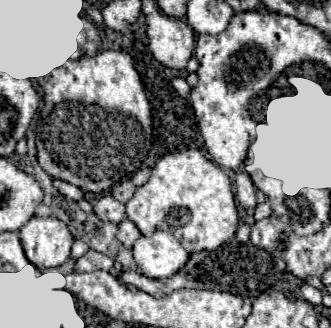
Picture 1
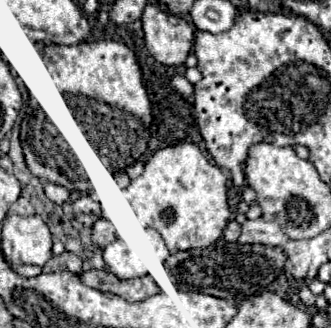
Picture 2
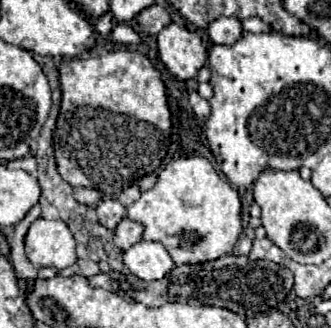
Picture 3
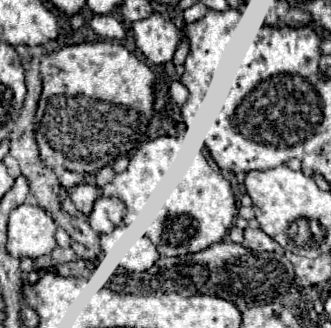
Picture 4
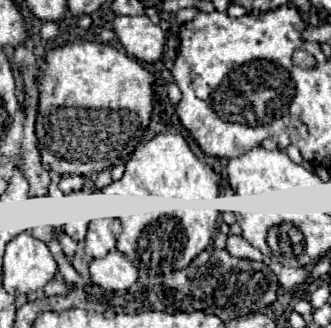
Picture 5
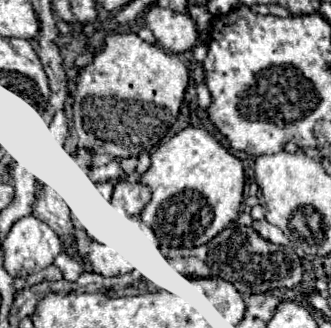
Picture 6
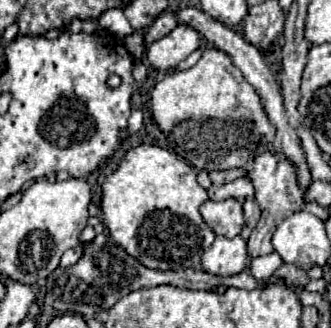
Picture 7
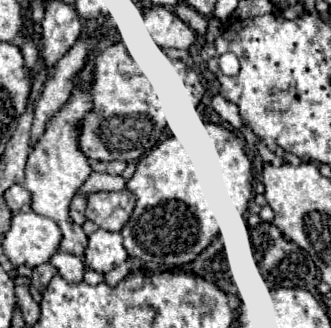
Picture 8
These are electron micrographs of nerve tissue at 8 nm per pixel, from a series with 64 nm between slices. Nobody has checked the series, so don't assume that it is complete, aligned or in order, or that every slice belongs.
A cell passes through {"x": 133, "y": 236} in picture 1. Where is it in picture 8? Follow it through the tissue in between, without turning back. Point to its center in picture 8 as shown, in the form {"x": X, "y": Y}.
{"x": 111, "y": 209}

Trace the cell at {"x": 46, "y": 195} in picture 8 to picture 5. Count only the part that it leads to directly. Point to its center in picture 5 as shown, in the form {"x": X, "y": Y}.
{"x": 43, "y": 231}

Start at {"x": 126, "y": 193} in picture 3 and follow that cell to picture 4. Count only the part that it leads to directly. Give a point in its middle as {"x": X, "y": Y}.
{"x": 104, "y": 176}

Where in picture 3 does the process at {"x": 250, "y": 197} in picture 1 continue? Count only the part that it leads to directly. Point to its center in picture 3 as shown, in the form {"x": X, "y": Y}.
{"x": 278, "y": 105}

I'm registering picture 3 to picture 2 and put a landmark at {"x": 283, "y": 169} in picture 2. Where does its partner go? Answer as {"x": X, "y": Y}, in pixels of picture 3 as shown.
{"x": 288, "y": 191}

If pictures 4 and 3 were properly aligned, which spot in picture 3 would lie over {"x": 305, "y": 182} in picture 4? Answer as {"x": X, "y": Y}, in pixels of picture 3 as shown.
{"x": 313, "y": 191}

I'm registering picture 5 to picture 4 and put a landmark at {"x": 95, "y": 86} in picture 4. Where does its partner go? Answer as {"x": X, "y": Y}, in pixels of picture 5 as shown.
{"x": 83, "y": 91}

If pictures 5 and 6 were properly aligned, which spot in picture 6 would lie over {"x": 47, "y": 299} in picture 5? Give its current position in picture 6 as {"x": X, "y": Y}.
{"x": 48, "y": 282}

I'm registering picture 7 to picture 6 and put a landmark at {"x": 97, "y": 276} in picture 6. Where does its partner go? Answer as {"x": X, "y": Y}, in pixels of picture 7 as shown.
{"x": 237, "y": 274}

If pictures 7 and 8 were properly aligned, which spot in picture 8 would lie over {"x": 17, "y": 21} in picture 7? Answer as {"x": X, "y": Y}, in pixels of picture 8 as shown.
{"x": 316, "y": 1}

